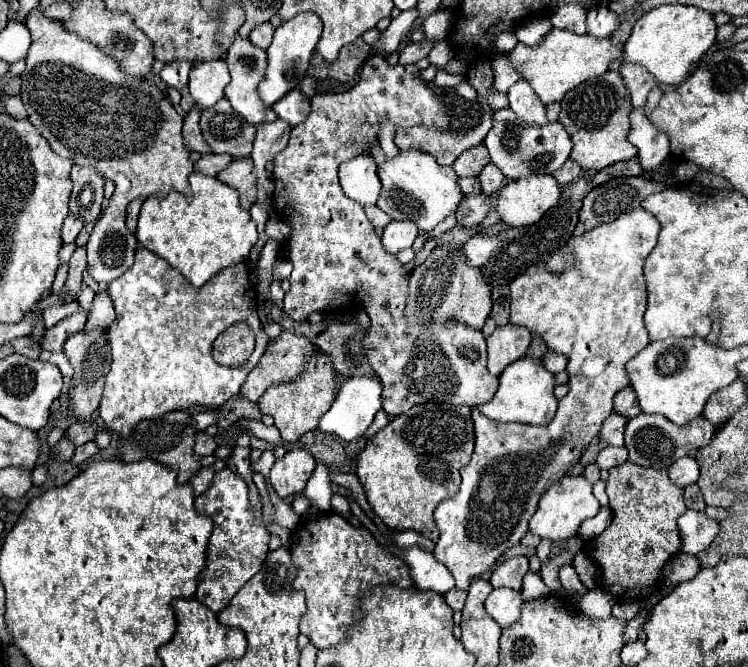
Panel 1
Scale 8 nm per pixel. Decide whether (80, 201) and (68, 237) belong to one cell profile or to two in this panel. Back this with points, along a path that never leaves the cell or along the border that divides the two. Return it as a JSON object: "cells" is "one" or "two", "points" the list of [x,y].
{"cells":"two","points":[[68,214],[74,215],[75,217],[80,217],[86,224]]}

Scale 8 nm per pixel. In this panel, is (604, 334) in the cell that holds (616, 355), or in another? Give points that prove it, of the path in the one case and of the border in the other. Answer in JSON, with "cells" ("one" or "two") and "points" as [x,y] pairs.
{"cells":"one","points":[[605,347]]}

